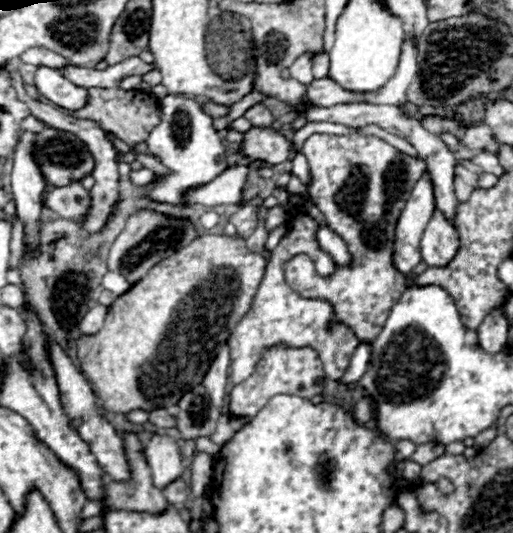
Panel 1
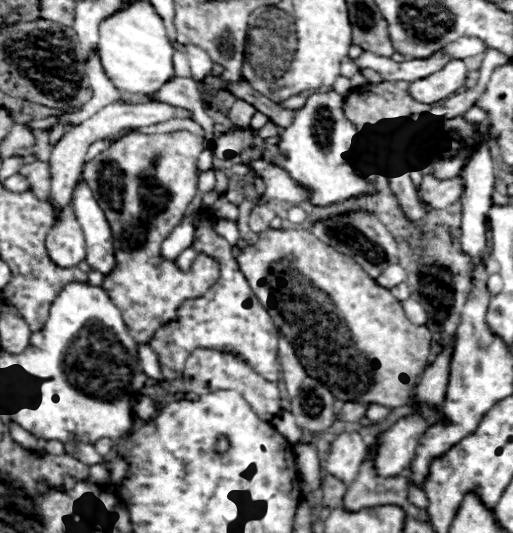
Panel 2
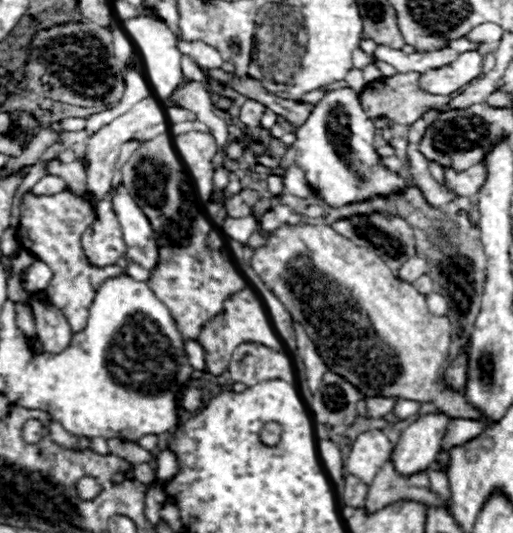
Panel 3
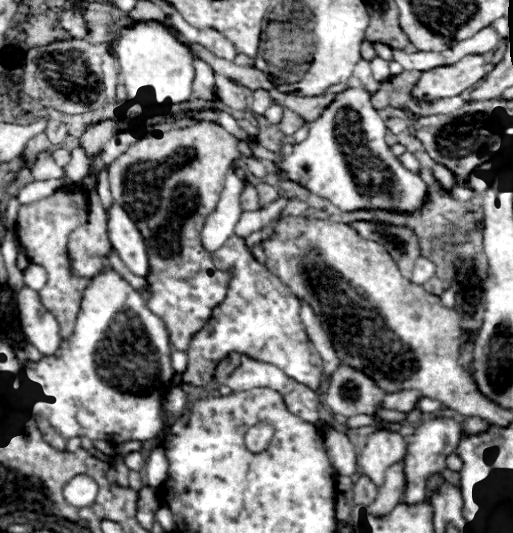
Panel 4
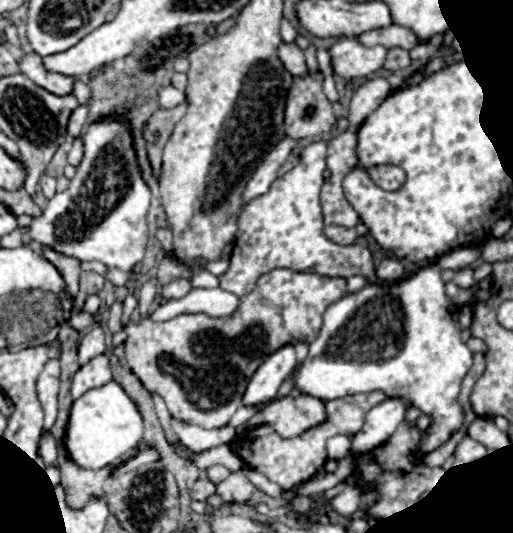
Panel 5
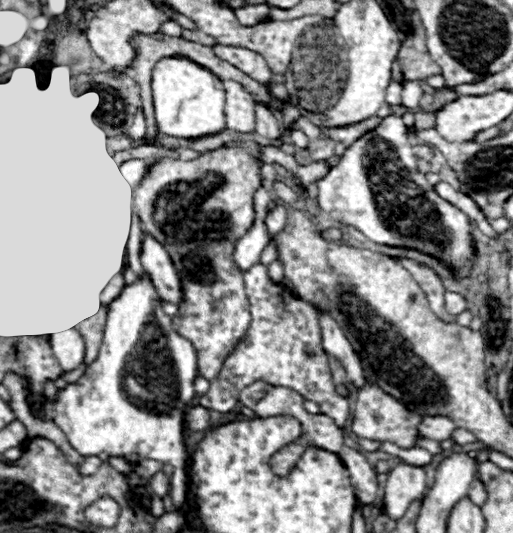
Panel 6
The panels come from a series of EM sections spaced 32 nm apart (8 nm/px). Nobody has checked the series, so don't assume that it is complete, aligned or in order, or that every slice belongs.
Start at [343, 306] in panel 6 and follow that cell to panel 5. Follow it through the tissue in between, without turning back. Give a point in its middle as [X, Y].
[236, 86]

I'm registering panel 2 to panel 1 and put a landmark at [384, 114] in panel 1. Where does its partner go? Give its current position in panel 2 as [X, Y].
[118, 113]

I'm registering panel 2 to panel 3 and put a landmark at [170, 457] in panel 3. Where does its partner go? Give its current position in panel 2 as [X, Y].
[123, 462]

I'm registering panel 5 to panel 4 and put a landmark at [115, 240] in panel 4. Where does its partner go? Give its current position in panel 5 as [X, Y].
[272, 391]

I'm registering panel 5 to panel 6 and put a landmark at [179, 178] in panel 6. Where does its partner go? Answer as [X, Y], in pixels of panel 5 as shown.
[182, 396]

